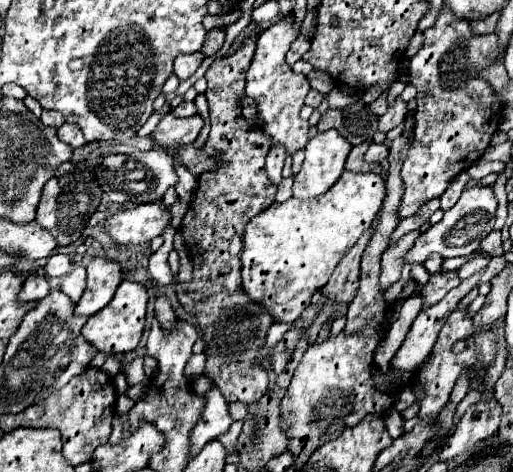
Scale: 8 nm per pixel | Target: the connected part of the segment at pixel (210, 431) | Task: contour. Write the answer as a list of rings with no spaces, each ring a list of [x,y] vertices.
[[[215,386],[205,394],[205,398],[207,398],[207,404],[203,410],[203,418],[197,422],[195,430],[191,432],[191,444],[193,444],[191,456],[195,456],[209,440],[215,440],[217,436],[229,432],[233,424],[233,418],[227,410],[227,402]]]

